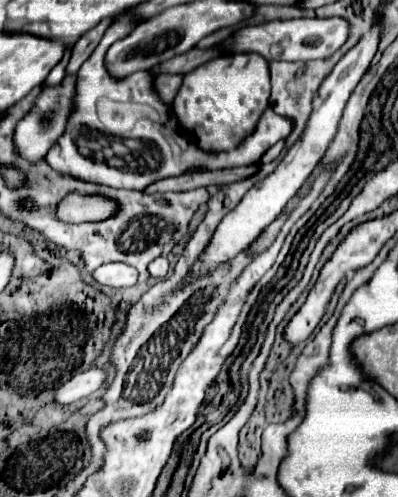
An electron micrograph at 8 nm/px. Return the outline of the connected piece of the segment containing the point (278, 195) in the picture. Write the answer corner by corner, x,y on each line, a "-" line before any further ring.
374,24
372,30
334,66
332,74
328,80
322,82
318,96
314,98
314,112
310,116
308,128
302,134
302,138
288,150
286,158
278,164
278,168
266,176
264,180
258,182
258,186
254,186
244,198
242,202
220,222
218,230
212,236
210,246
206,248
204,256
200,256
200,260
194,264
190,280
196,276
202,276
206,272
210,272
214,266
232,260
238,252
242,252
244,248
248,248
258,236
260,232
270,226
278,214
284,210
284,206
288,204
288,200
300,190
300,186
306,182
306,178
312,174
312,170
316,168
316,164
320,162
320,158
326,154
330,142
334,140
334,134
338,130
338,122
342,118
342,110
352,94
352,90
356,88
356,84
362,80
366,68
370,66
374,54
376,54
376,46
378,46
378,32
380,26

